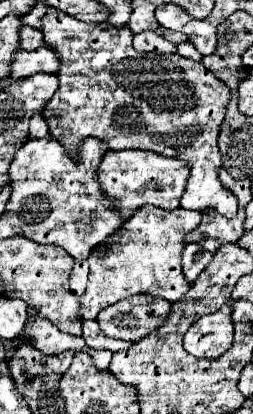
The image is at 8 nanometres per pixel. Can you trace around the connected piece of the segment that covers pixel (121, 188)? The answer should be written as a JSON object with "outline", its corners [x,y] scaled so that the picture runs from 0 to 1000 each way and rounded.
{"outline":[[[470,362],[423,367],[391,401],[391,440],[399,454],[455,483],[462,502],[478,502],[478,522],[502,531],[526,522],[542,502],[565,493],[605,493],[644,507],[708,502],[708,483],[731,464],[739,430],[747,430],[747,396],[708,382],[660,382],[613,367],[557,367],[557,362]]]}

